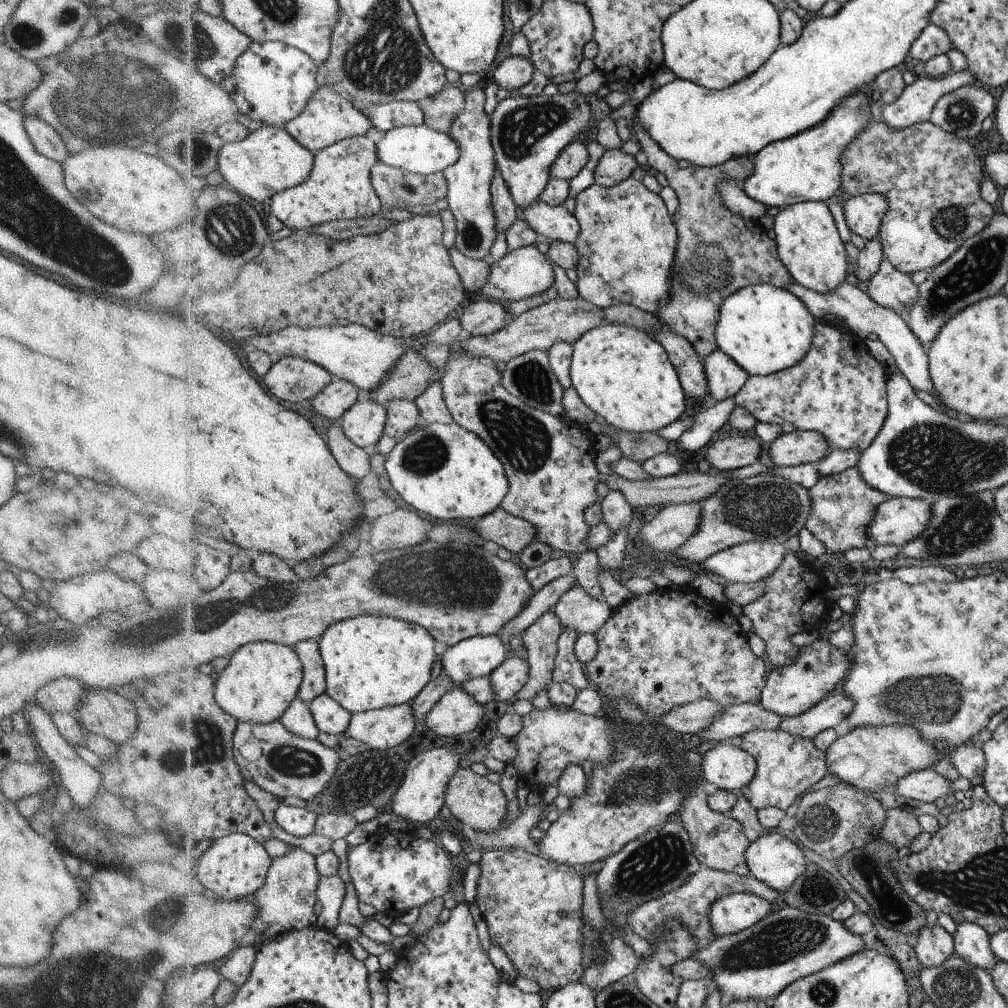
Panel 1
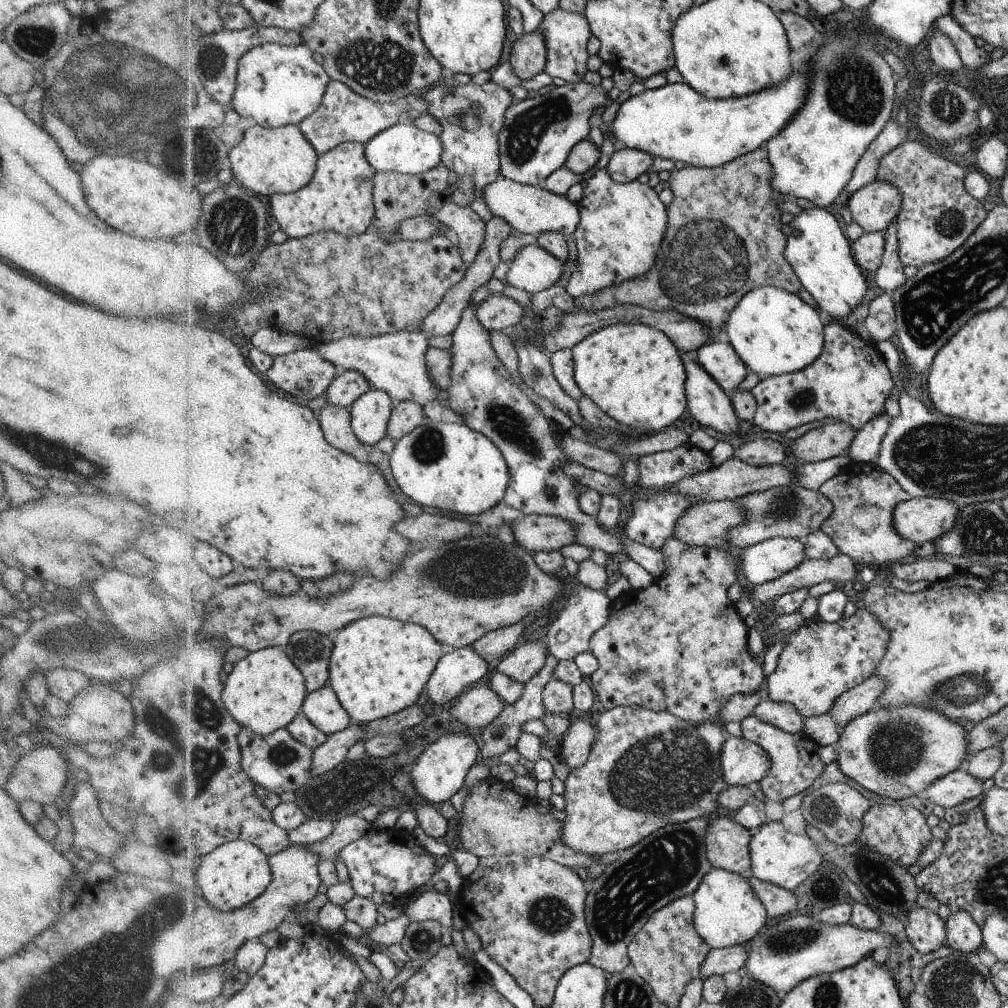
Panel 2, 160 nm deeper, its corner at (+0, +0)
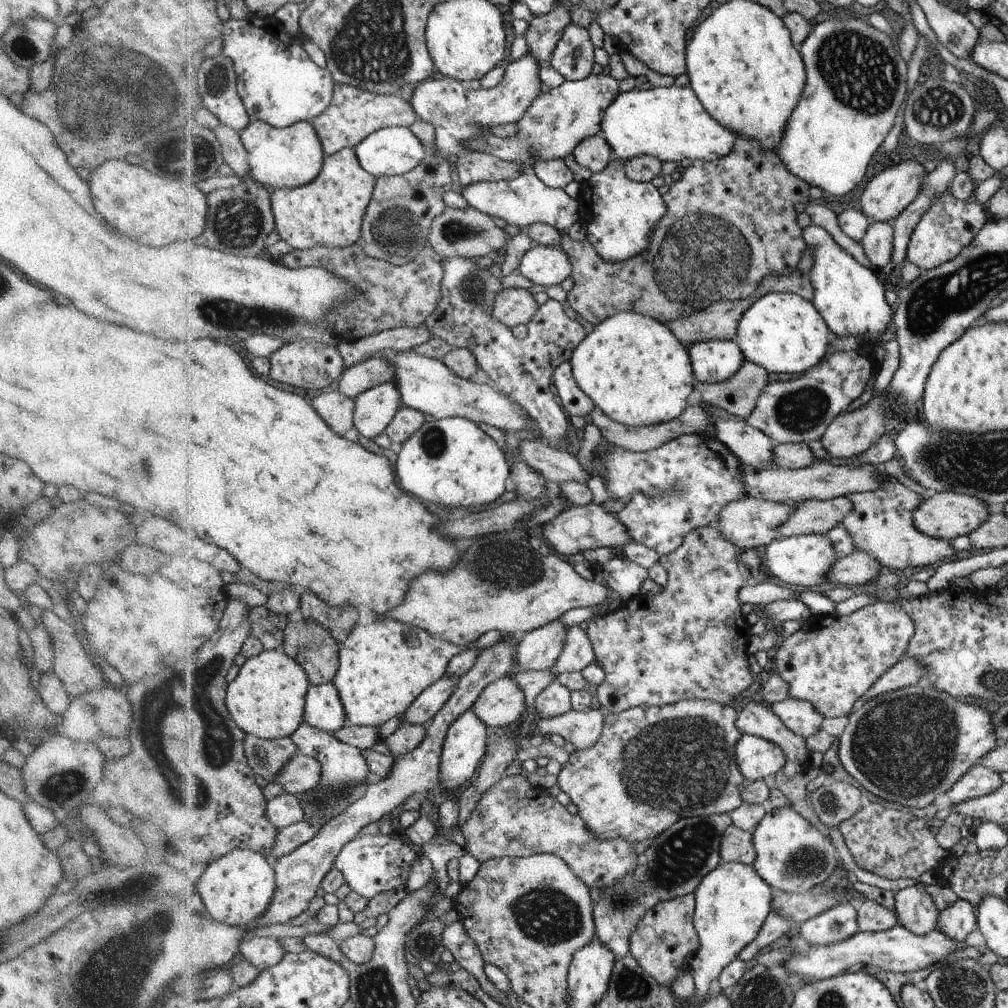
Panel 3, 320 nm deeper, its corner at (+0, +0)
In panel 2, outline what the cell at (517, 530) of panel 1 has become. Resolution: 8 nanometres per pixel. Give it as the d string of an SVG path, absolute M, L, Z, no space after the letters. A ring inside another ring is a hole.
M522 515L512 522L515 542L534 554L538 551L560 551L577 542L577 526L570 519Z

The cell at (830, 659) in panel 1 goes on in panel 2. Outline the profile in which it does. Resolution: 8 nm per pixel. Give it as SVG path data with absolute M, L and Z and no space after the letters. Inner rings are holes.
M866 607L859 608L849 618L842 617L836 622L829 623L822 619L815 621L810 618L796 631L786 633L786 646L778 656L774 673L769 675L765 688L768 698L776 702L793 704L804 718L817 717L828 714L840 697L858 687L870 678L877 668L880 668L888 652L889 630L881 623L881 620L871 613Z

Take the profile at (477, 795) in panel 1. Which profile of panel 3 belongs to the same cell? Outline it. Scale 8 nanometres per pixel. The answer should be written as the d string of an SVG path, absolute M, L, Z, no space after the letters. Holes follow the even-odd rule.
M522 773L510 777L504 776L490 791L484 793L478 804L463 825L462 832L466 839L465 849L480 863L500 857L527 857L552 853L567 861L575 871L575 875L580 877L589 889L599 888L600 891L614 887L639 864L640 855L632 849L632 842L624 837L608 840L595 837L580 815L571 814L556 797L550 795L548 790L531 785Z

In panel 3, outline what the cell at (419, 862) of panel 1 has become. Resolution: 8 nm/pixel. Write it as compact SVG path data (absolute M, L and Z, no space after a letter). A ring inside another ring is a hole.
M360 834L343 848L337 858L335 868L341 870L346 877L347 884L353 891L364 895L369 901L378 895L400 888L407 888L407 878L411 865L418 860L418 854L406 836L386 836L386 834Z

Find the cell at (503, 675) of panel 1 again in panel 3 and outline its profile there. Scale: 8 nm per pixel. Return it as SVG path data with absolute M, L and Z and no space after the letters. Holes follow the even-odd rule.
M560 619L520 636L516 671L551 669L562 656L569 628Z

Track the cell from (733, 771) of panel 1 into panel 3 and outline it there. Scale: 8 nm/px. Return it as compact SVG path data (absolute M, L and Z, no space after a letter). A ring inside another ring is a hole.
M743 735L736 746L736 760L749 782L778 774L788 756L774 741L756 735Z

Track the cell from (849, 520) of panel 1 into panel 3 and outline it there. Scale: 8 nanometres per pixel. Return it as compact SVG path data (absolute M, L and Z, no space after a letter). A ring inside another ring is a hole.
M882 472L880 474L883 476L883 480L881 481L881 486L875 491L854 493L846 496L853 502L853 510L844 517L842 524L854 539L857 550L862 549L873 554L882 563L883 568L891 569L899 573L904 568L934 566L936 562L954 556L956 550L952 547L949 540L928 536L926 533L920 532L920 529L914 523L913 516L926 498L909 490L894 477L888 476L888 474L882 474Z

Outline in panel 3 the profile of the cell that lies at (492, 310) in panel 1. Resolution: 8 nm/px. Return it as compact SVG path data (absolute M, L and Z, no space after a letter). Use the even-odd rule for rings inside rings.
M505 288L495 296L493 317L512 328L530 323L538 310L528 289Z

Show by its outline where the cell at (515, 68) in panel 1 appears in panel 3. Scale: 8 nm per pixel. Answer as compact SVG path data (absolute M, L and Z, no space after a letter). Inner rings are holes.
M557 3L548 14L532 18L525 34L528 54L532 53L540 64L548 64L557 42L571 22L571 11Z

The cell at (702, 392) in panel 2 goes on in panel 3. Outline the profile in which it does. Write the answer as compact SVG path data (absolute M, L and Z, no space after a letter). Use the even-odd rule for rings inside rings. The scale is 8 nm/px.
M710 410L715 419L715 438L727 445L743 466L770 469L775 458L775 444L768 435L749 425L745 419Z

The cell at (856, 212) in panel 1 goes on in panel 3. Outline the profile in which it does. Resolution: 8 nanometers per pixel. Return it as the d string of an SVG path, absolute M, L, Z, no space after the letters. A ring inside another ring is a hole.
M908 159L888 166L864 187L864 192L860 196L860 210L870 218L870 221L893 222L910 204L915 202L915 198L922 191L923 183L926 182L925 172L924 165L917 159Z

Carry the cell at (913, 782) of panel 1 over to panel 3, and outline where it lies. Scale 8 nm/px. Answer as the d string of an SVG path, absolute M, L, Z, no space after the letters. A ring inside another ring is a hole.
M976 764L960 778L950 791L946 792L951 806L974 797L993 793L1000 788L1000 785L1004 784L1000 774L987 766Z

